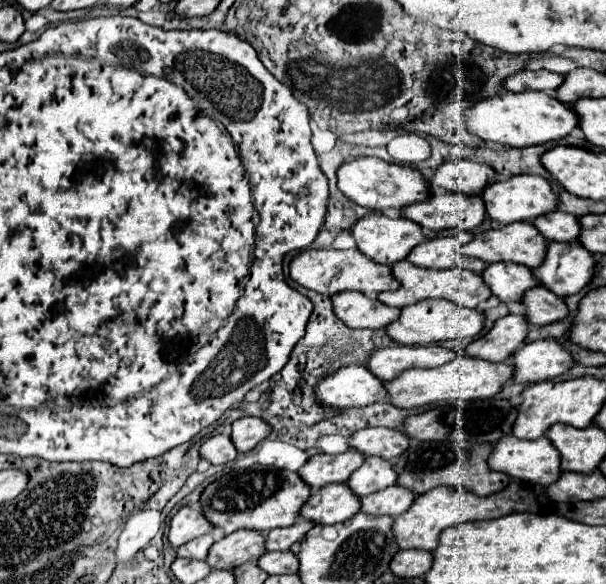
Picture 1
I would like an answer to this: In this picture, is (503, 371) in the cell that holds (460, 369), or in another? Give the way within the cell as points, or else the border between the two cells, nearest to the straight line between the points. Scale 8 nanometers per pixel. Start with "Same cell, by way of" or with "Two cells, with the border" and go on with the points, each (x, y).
Same cell, by way of (484, 370)

